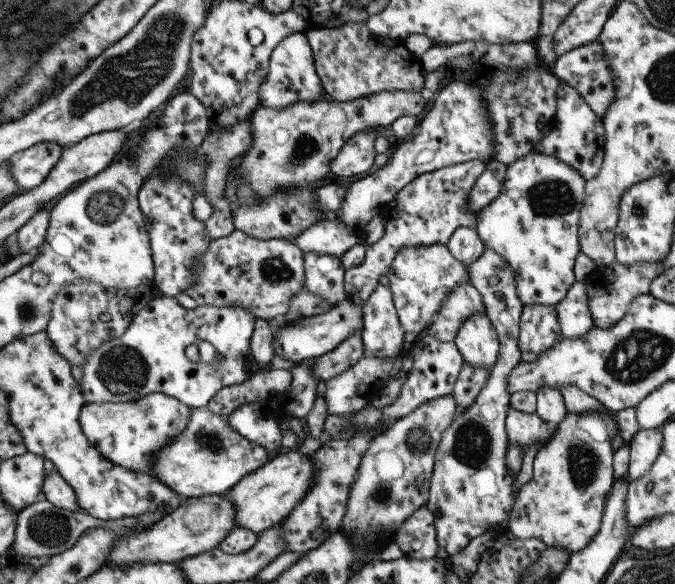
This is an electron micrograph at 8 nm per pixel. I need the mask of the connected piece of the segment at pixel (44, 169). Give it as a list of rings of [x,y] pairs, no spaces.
[[[41,142],[16,153],[6,161],[9,174],[20,192],[31,191],[45,180],[55,162],[59,160],[62,147],[53,142]]]

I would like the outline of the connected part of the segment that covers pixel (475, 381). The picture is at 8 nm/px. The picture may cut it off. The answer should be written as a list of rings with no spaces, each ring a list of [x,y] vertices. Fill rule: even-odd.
[[[463,363],[451,392],[457,411],[467,410],[471,406],[471,402],[487,382],[487,378],[489,378],[489,370],[473,368],[471,364]]]

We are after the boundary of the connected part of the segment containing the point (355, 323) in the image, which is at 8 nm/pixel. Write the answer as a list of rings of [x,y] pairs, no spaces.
[[[343,300],[335,308],[330,308],[324,314],[315,314],[315,316],[301,316],[299,320],[293,320],[283,324],[281,328],[275,328],[271,334],[271,348],[273,354],[290,360],[292,363],[303,362],[309,358],[319,357],[327,352],[333,351],[353,332],[361,333],[361,310],[353,306],[349,300]]]

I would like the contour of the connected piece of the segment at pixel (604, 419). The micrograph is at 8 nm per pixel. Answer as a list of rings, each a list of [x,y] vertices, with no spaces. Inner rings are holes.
[[[583,412],[565,414],[555,434],[543,444],[532,461],[532,478],[519,488],[505,529],[515,540],[541,540],[569,554],[582,550],[599,530],[607,493],[614,482],[611,438],[618,433],[613,414]]]

